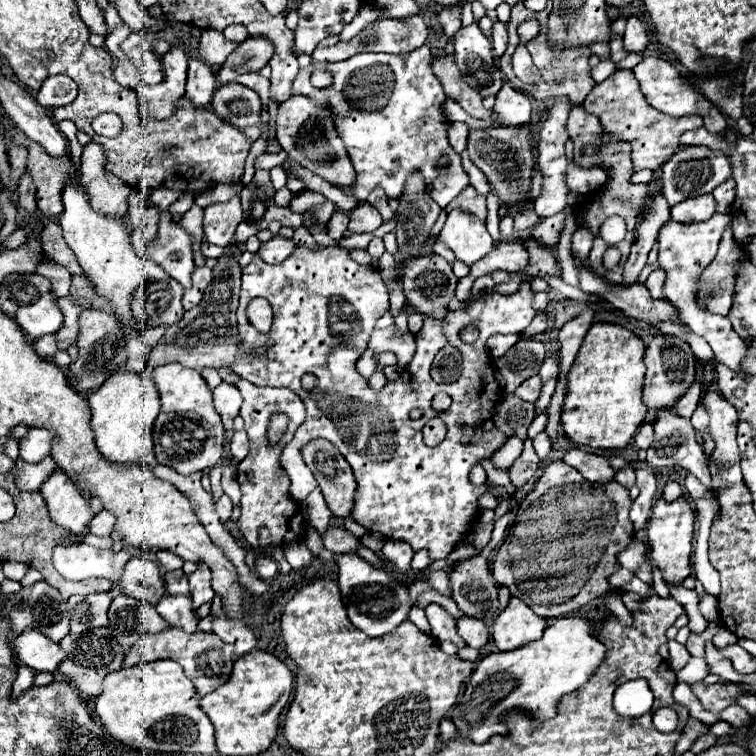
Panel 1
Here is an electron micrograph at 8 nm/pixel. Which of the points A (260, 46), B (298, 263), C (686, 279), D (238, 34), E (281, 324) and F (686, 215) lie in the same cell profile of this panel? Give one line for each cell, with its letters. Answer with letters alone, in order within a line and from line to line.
A
B E
C
D
F

